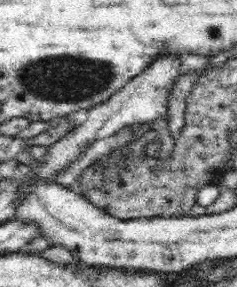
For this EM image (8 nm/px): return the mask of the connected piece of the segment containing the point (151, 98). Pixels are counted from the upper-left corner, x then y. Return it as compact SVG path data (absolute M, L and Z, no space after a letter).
M161 50L151 62L147 64L145 70L131 79L119 92L116 92L109 98L107 104L95 105L88 110L88 116L69 137L63 138L63 141L57 143L49 149L45 160L42 163L34 163L35 169L43 177L52 179L52 172L74 159L81 152L85 152L85 146L95 142L98 138L112 135L114 132L125 128L127 125L136 125L139 123L151 123L156 116L166 118L166 98L169 92L166 92L166 86L175 78L180 69L183 53L174 52L174 50Z

